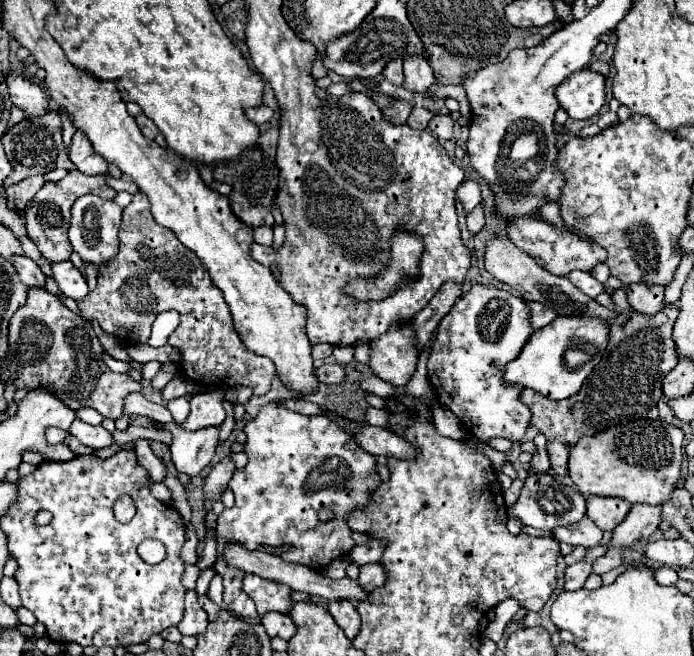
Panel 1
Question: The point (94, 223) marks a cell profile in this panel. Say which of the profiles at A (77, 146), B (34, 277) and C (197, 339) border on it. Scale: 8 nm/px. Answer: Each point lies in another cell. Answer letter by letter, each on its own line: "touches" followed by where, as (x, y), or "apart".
A: apart
B: apart
C: touches (117, 241)

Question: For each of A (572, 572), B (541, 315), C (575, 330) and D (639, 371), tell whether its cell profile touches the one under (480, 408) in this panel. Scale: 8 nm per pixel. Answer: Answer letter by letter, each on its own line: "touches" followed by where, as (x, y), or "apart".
A: apart
B: touches (529, 317)
C: touches (513, 359)
D: touches (525, 406)

